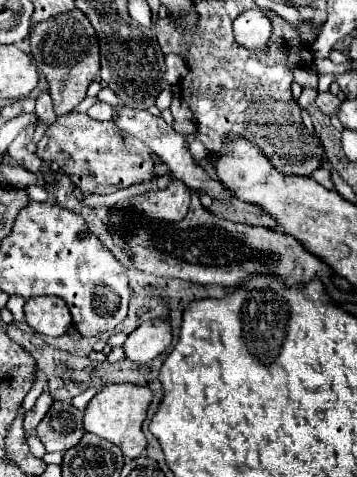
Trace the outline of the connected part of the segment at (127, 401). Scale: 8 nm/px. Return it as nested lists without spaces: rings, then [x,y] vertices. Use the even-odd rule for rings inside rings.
[[[129,383],[127,385],[107,385],[85,407],[83,429],[87,433],[93,433],[93,435],[117,445],[127,459],[139,457],[147,447],[147,439],[141,431],[141,423],[145,419],[151,395],[153,395],[151,389],[139,387],[139,385],[129,385]]]

